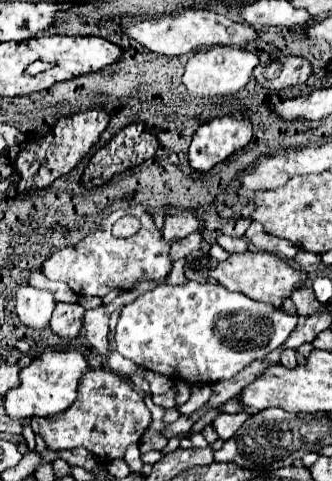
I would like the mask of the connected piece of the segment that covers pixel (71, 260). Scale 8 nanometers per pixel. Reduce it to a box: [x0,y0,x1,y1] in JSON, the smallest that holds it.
[43,205,171,297]

